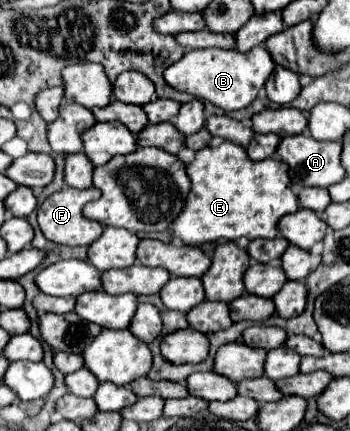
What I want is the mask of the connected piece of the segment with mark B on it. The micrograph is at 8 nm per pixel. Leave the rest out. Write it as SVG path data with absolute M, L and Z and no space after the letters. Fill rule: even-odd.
M262 45L250 49L248 53L240 53L236 49L194 49L184 53L180 61L164 71L164 81L176 91L184 91L202 101L210 101L224 111L238 111L248 107L256 99L258 91L264 87L272 71L274 61Z

